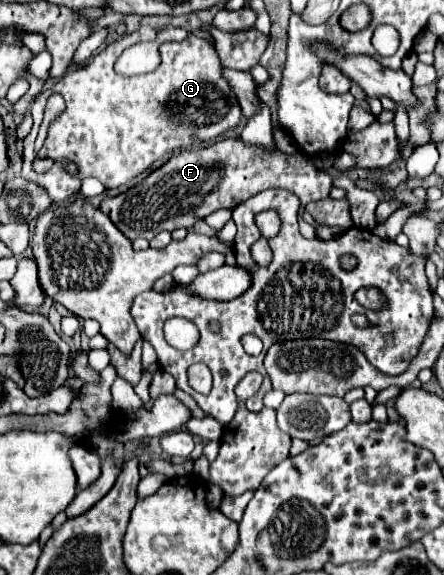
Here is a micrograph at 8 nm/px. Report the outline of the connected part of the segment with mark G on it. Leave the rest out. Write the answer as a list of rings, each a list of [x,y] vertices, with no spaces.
[[[140,25],[136,31],[124,33],[120,39],[108,43],[106,49],[102,49],[102,53],[98,53],[86,67],[68,71],[68,73],[54,85],[52,91],[54,91],[54,93],[60,93],[60,95],[64,97],[66,109],[64,109],[64,113],[60,113],[60,115],[50,123],[50,127],[48,127],[48,137],[46,137],[46,141],[44,141],[44,147],[36,153],[36,157],[38,157],[38,159],[70,159],[70,161],[74,161],[74,163],[80,167],[80,173],[78,173],[76,177],[70,177],[66,171],[60,169],[60,165],[56,165],[54,169],[48,169],[46,173],[36,173],[36,171],[32,169],[32,165],[28,165],[28,161],[26,161],[26,165],[22,167],[22,177],[30,179],[30,181],[36,181],[40,187],[44,187],[44,189],[50,193],[50,197],[52,197],[54,201],[64,203],[64,201],[72,201],[72,199],[78,195],[78,191],[80,191],[80,181],[82,181],[84,177],[96,177],[96,179],[100,179],[106,187],[118,187],[118,185],[122,185],[122,183],[134,179],[136,175],[140,175],[140,173],[144,173],[144,171],[152,171],[152,165],[154,165],[156,161],[160,161],[166,153],[176,151],[176,149],[182,149],[182,147],[188,147],[188,145],[194,145],[194,143],[210,141],[210,139],[214,139],[214,137],[222,135],[224,131],[228,131],[228,129],[232,129],[232,127],[238,125],[238,121],[240,121],[240,107],[238,107],[238,101],[234,101],[234,93],[230,93],[230,87],[226,85],[226,81],[224,81],[222,75],[220,75],[222,65],[220,65],[220,59],[218,59],[216,51],[214,51],[214,45],[212,45],[210,41],[206,41],[206,39],[200,39],[200,37],[196,37],[196,35],[188,35],[188,37],[186,37],[184,41],[180,41],[180,43],[164,43],[164,45],[160,45],[160,65],[158,65],[152,73],[134,75],[134,77],[124,77],[124,75],[118,75],[118,73],[114,71],[114,63],[116,63],[116,59],[120,57],[120,53],[122,53],[126,47],[136,45],[136,43],[144,43],[144,41],[154,41],[154,35],[156,35],[156,33],[154,33],[152,27]]]

